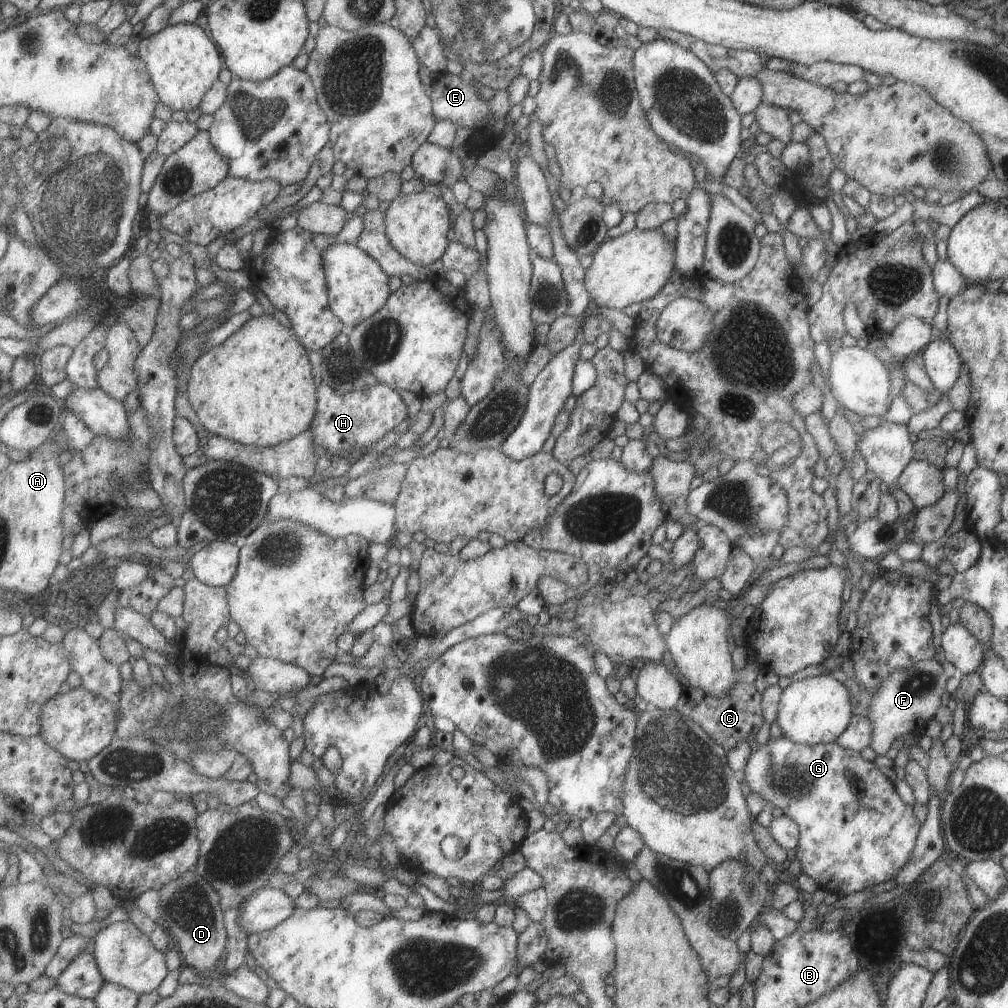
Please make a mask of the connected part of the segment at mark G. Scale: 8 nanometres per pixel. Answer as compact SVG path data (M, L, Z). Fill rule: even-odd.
M780 735L778 738L769 739L765 744L758 744L753 750L750 750L747 760L742 767L743 770L739 780L742 780L742 782L748 786L748 792L759 794L765 804L769 804L771 808L779 808L783 815L788 816L797 824L798 845L794 848L794 856L799 861L800 872L809 876L811 880L814 880L819 888L834 893L838 898L844 897L857 891L867 890L867 888L871 888L875 886L875 884L879 884L879 882L893 879L896 873L905 866L905 863L909 863L908 860L911 851L914 849L915 839L922 824L915 819L911 811L912 805L908 805L900 799L900 796L895 790L894 783L889 781L889 779L877 769L873 761L864 760L859 751L843 748L835 741L814 745L799 744L790 741L785 735Z

